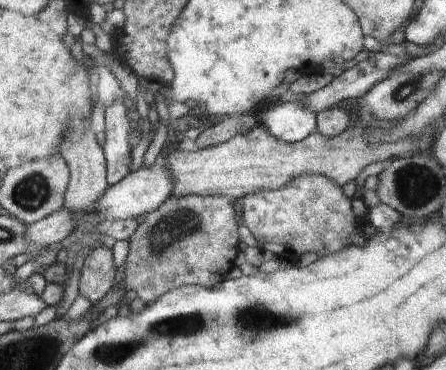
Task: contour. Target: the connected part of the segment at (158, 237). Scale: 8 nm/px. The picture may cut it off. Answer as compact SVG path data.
M170 196L166 198L157 208L149 211L144 215L144 221L138 224L136 231L129 238L129 253L126 259L125 276L123 277L124 289L136 291L137 297L142 299L146 305L153 304L158 298L162 297L167 291L185 285L199 285L202 287L217 286L222 283L224 275L232 269L234 259L238 255L238 223L236 223L236 209L234 209L233 201L224 196L181 196L175 198Z

